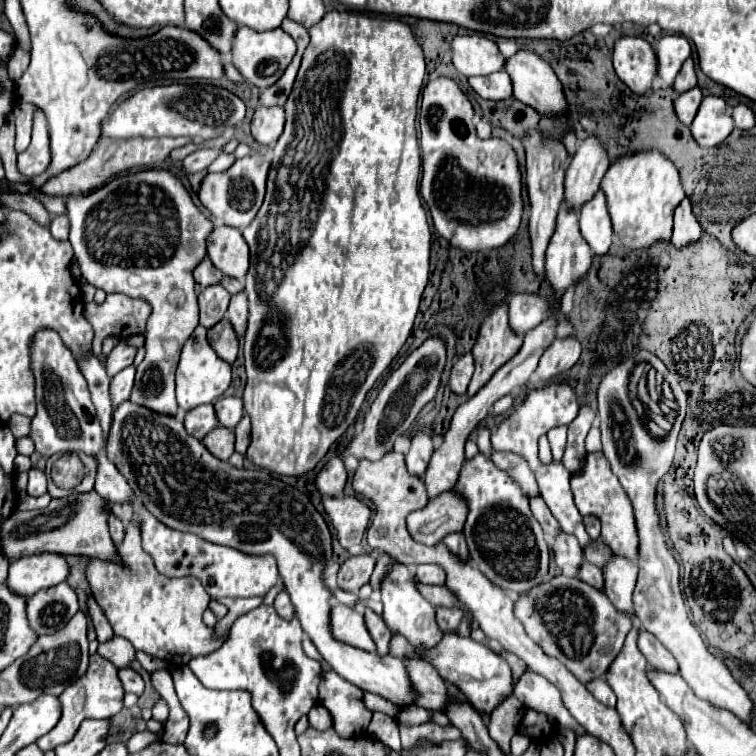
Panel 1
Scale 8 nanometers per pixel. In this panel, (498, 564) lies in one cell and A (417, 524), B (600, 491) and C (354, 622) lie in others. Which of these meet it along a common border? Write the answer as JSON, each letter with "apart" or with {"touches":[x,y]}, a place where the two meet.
{"A":{"touches":[467,506]},"B":"apart","C":"apart"}

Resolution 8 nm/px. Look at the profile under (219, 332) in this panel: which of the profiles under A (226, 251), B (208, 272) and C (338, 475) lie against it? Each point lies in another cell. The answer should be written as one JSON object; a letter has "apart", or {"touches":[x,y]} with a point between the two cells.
{"A":"apart","B":"apart","C":"apart"}

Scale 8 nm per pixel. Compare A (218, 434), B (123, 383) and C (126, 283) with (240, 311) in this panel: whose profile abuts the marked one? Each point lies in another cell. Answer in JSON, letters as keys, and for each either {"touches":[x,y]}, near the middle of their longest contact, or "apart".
{"A":"apart","B":"apart","C":"apart"}

